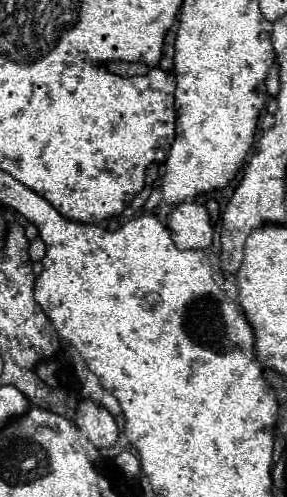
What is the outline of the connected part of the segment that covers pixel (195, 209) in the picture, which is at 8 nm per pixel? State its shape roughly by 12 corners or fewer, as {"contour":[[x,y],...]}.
{"contour":[[179,203],[167,227],[180,250],[208,248],[207,209]]}

